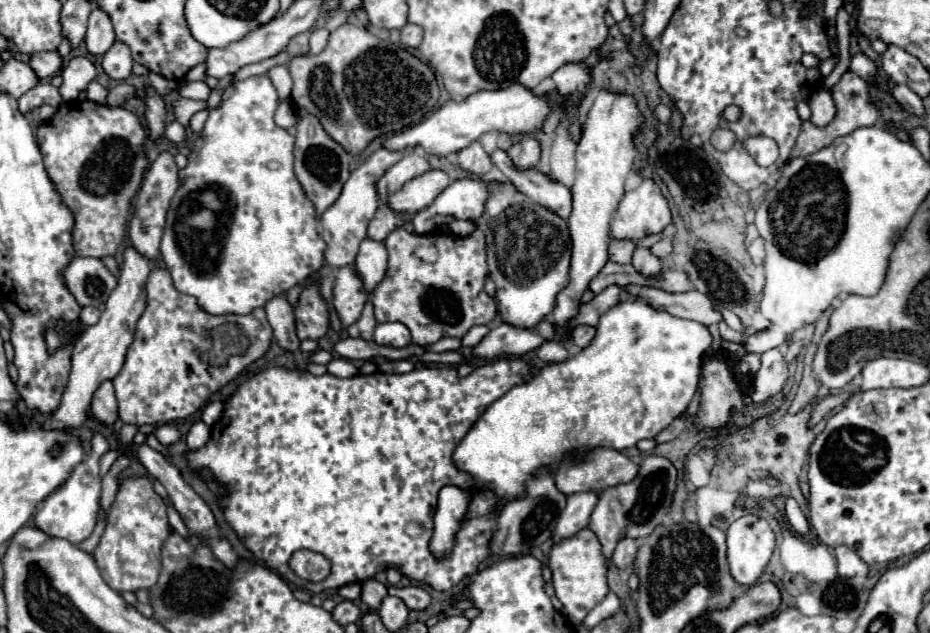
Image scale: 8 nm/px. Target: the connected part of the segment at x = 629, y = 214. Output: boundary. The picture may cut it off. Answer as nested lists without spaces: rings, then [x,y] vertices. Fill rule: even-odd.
[[[644,179],[638,189],[628,191],[612,219],[610,235],[614,239],[642,239],[660,233],[668,223],[670,205],[654,179]]]

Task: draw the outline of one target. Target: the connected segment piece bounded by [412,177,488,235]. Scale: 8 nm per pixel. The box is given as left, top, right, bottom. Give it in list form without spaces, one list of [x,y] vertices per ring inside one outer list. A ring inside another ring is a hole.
[[[466,177],[450,183],[430,207],[418,211],[412,217],[414,233],[424,235],[436,229],[436,225],[448,223],[450,217],[462,217],[464,221],[476,221],[486,205],[488,189],[482,179]]]

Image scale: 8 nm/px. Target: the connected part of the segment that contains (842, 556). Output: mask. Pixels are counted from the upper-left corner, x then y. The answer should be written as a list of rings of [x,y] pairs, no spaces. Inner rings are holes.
[[[836,547],[836,559],[840,561],[838,575],[842,577],[866,577],[868,575],[868,565],[848,547]]]

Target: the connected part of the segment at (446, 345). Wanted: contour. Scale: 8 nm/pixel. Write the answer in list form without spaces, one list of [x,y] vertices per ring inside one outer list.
[[[440,339],[438,343],[434,345],[428,345],[426,349],[428,351],[436,351],[436,353],[442,353],[442,351],[450,351],[450,349],[460,349],[462,347],[462,339]]]

